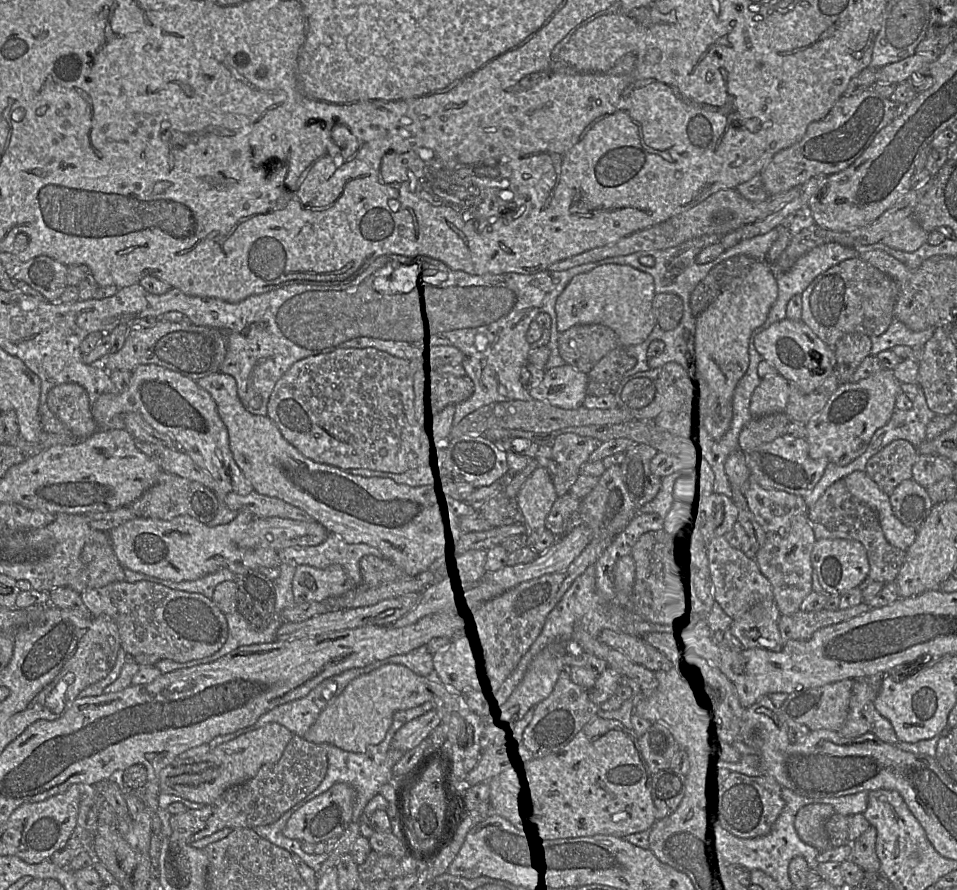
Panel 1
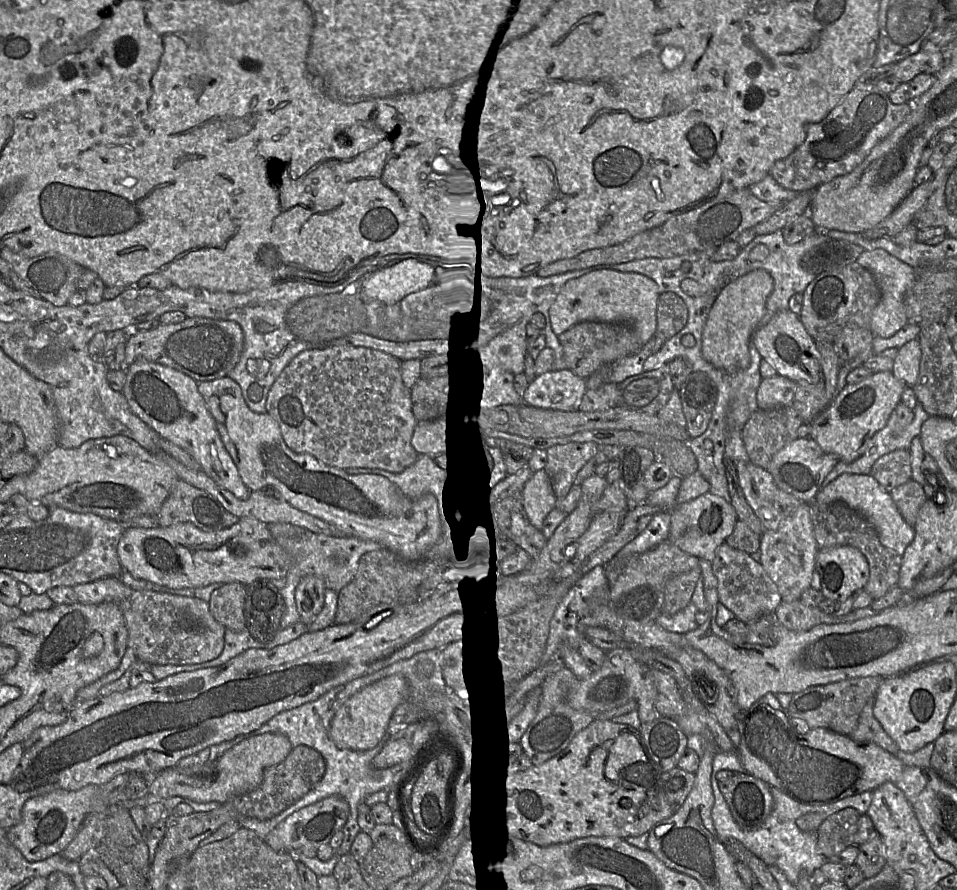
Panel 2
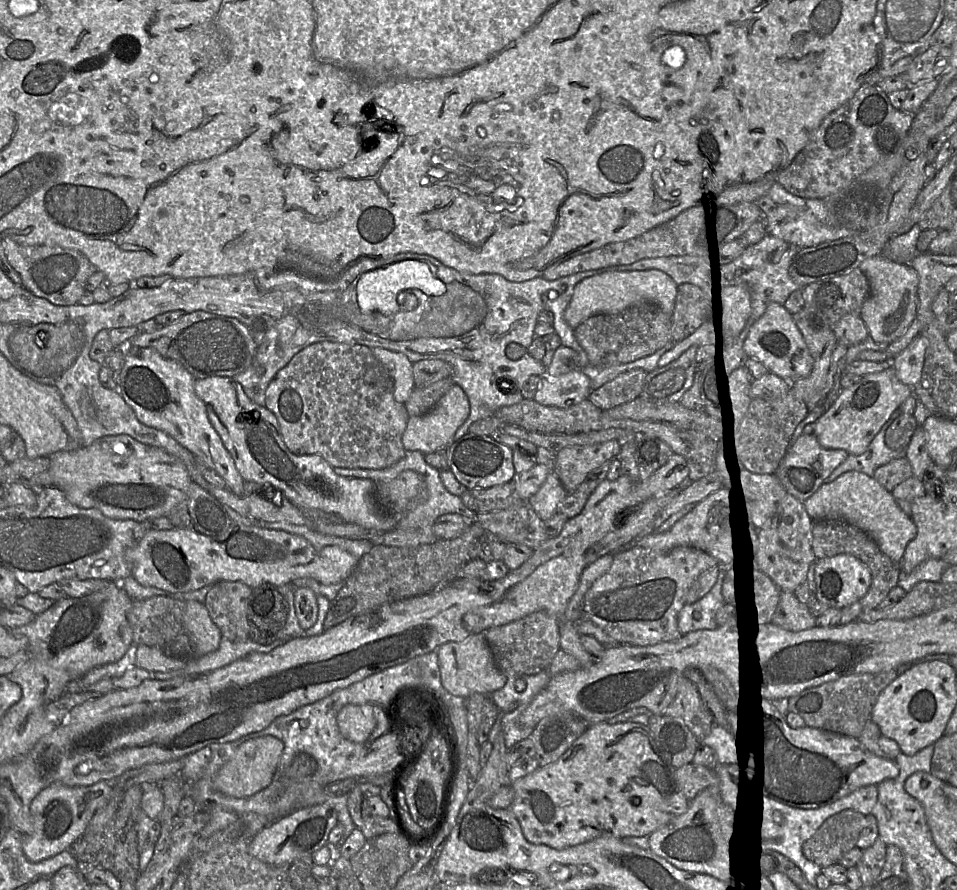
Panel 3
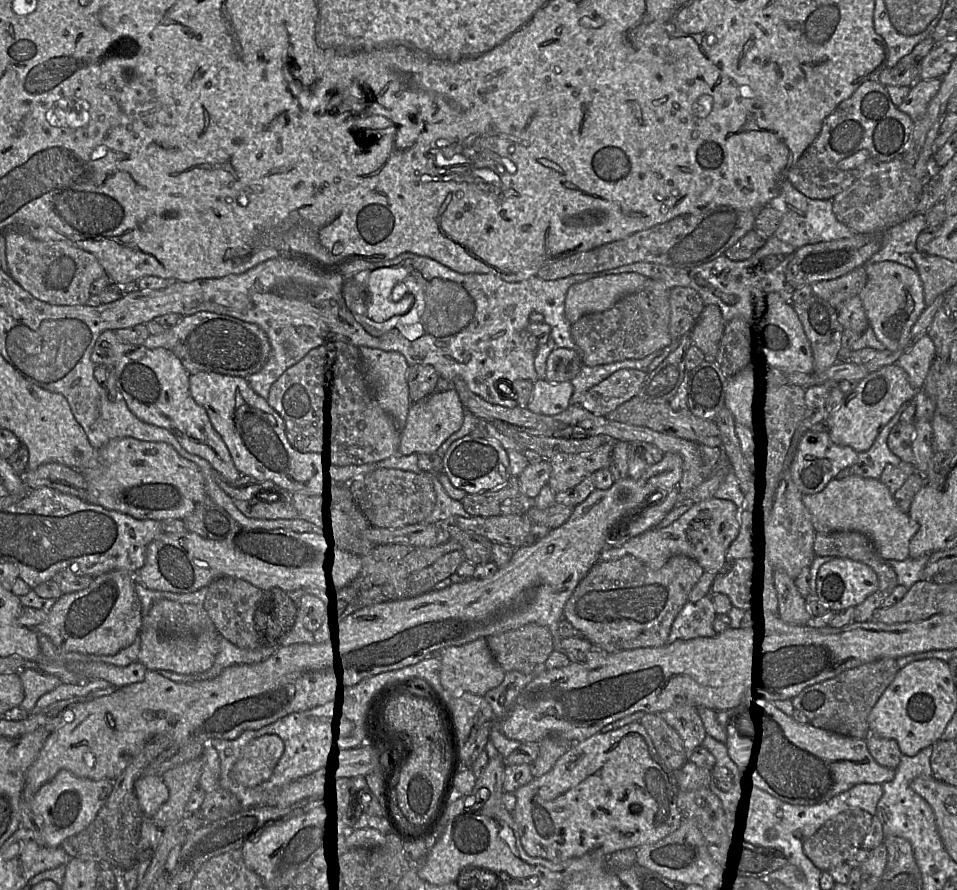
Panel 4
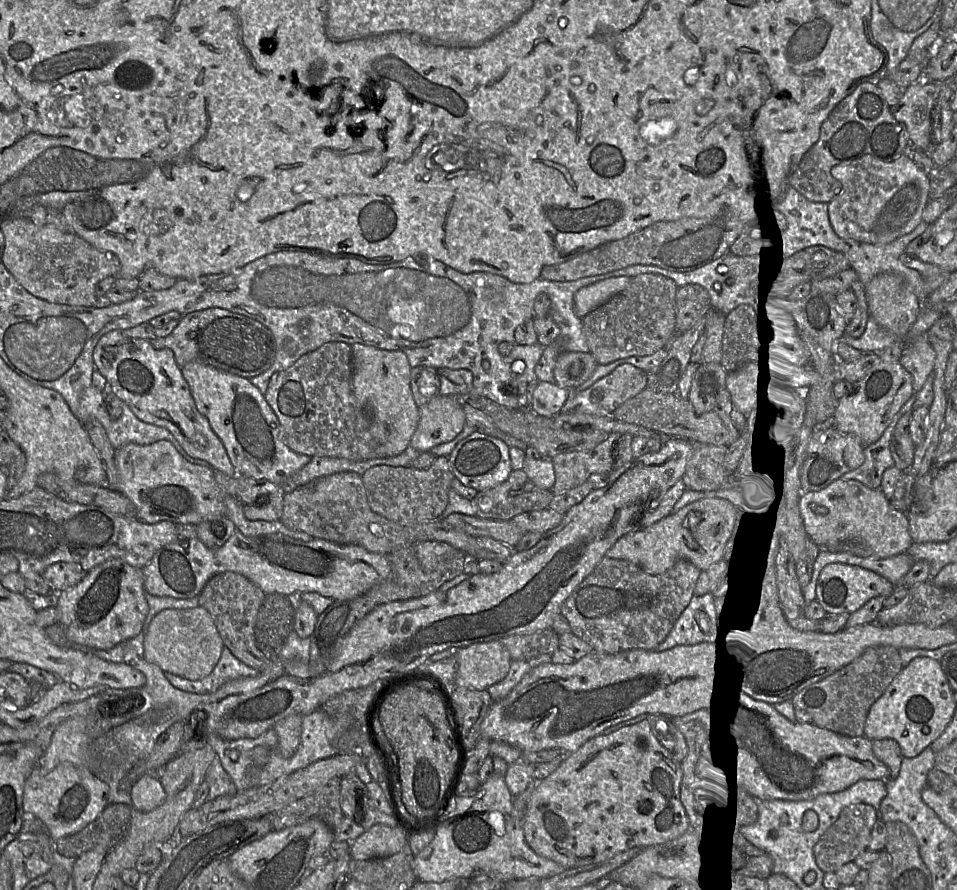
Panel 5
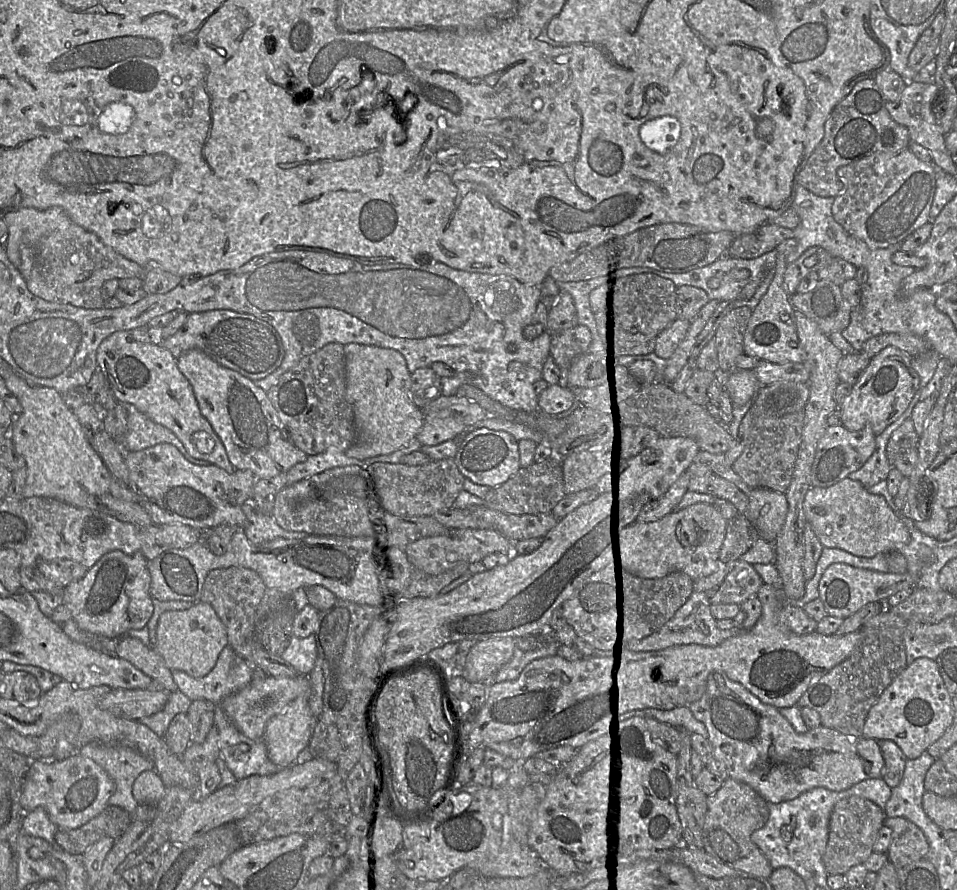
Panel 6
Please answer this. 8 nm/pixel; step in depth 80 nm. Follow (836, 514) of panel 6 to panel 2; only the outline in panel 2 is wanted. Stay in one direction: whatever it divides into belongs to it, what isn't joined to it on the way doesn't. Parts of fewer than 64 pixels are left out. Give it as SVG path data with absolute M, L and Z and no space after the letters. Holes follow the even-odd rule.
M842 474L830 484L822 487L812 502L827 504L835 501L841 501L862 514L875 527L881 544L901 556L915 538L914 527L903 519L891 494L884 490L870 474Z

